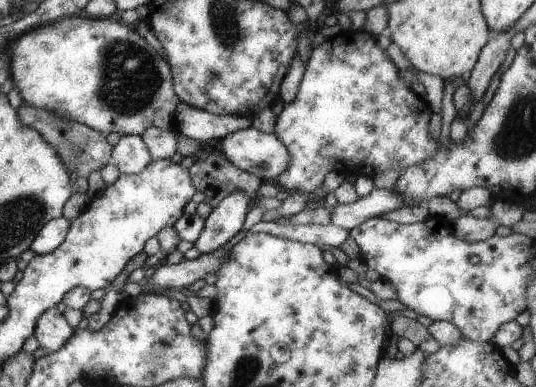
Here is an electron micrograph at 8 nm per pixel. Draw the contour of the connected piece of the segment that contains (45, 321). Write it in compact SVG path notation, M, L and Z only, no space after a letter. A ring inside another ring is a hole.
M56 307L47 308L35 320L33 336L39 347L45 348L49 353L58 350L72 336L73 328L66 322L62 313Z

